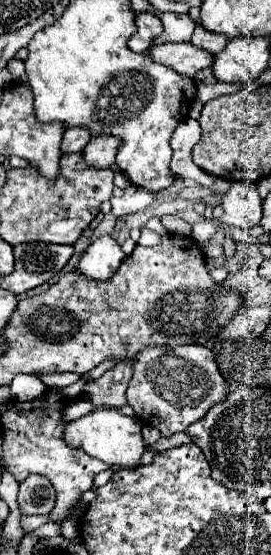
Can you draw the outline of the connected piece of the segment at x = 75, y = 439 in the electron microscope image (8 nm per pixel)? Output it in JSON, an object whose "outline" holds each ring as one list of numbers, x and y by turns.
{"outline":[[99,407,71,423,65,425,63,439,71,449,81,449,91,457,97,457,113,467,137,467,141,455,145,453,145,443,141,437,141,423,135,417,125,417,117,409]]}

